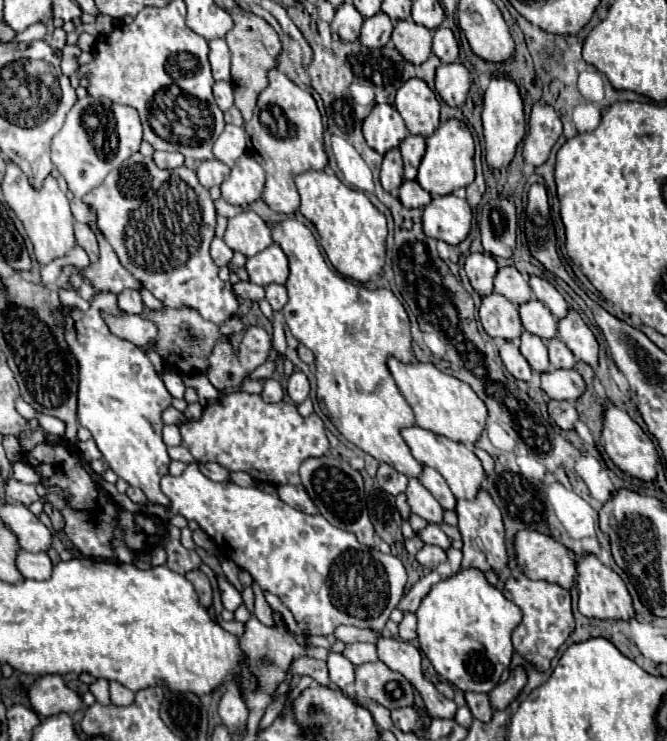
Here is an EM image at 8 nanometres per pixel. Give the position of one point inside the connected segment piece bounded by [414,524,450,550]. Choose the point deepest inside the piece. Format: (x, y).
(432, 534)

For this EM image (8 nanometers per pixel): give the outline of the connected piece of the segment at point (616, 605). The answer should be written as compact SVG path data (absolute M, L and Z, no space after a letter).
M584 554L576 558L576 590L578 590L578 610L584 616L592 618L620 618L620 620L630 620L634 616L632 608L632 598L626 590L626 584L622 578L602 564L594 554Z

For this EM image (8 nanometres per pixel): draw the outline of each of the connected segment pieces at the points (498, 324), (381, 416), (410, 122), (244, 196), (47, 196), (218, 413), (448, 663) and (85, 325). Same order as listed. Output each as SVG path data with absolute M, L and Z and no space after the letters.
M496 292L482 298L480 322L486 334L492 338L512 342L512 340L518 340L522 334L518 308L510 300L506 300L502 294L496 294Z
M286 218L272 226L272 240L284 250L290 262L290 276L286 280L288 302L282 308L288 328L292 336L310 348L316 356L316 380L318 380L318 400L326 404L326 410L338 428L338 432L376 458L378 462L390 464L396 470L404 472L408 478L416 478L422 472L422 464L414 460L410 448L400 436L400 430L406 426L414 426L414 414L408 402L402 398L396 382L386 366L388 356L394 356L402 362L412 362L412 336L410 336L410 320L402 306L402 302L388 288L366 288L364 284L350 282L334 268L330 268L318 248L314 234L296 218Z
M414 78L402 84L402 88L396 92L394 108L402 116L410 134L428 138L438 128L440 104L424 80Z
M242 154L238 164L230 168L230 174L220 184L222 198L234 206L246 206L262 196L264 180L264 168L250 154Z
M6 160L6 176L2 180L2 192L6 198L6 204L14 210L18 220L24 224L28 238L32 240L36 258L40 264L48 264L50 260L64 256L70 252L76 244L74 238L74 218L70 212L70 204L66 194L60 190L58 180L54 176L48 176L42 184L42 188L34 188L28 182L28 176L10 160Z
M232 392L204 406L198 420L180 424L182 444L190 450L196 462L218 462L228 472L248 472L256 482L300 484L298 468L306 458L328 454L324 422L318 414L300 416L294 404L266 404L258 394Z
M460 568L450 578L434 584L416 610L418 642L434 670L462 692L490 692L512 660L512 630L522 612L494 588L482 570Z
M100 292L92 302L90 302L90 310L82 312L82 310L70 310L70 314L62 308L64 312L64 324L66 324L66 342L70 346L70 352L76 356L78 366L80 366L80 382L78 382L78 420L84 428L88 428L92 432L92 438L98 444L98 450L102 452L104 460L108 462L108 466L118 474L118 478L126 480L130 486L140 488L146 496L146 500L150 504L158 504L164 506L166 510L170 508L170 500L162 494L160 490L160 478L168 474L168 466L170 466L170 456L168 456L168 448L162 440L162 410L170 406L172 396L168 394L160 374L154 370L152 362L148 360L148 356L134 346L132 342L126 342L122 338L116 338L104 318L102 318L102 310L112 312L112 314L120 314L120 308L116 304L116 294L112 292Z

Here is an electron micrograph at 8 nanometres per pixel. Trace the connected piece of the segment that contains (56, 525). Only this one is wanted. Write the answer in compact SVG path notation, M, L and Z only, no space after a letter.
M46 504L44 506L44 512L48 514L48 518L52 520L52 530L54 532L58 532L58 530L62 530L64 528L65 522L60 512L56 512L54 508L52 508L52 504Z

